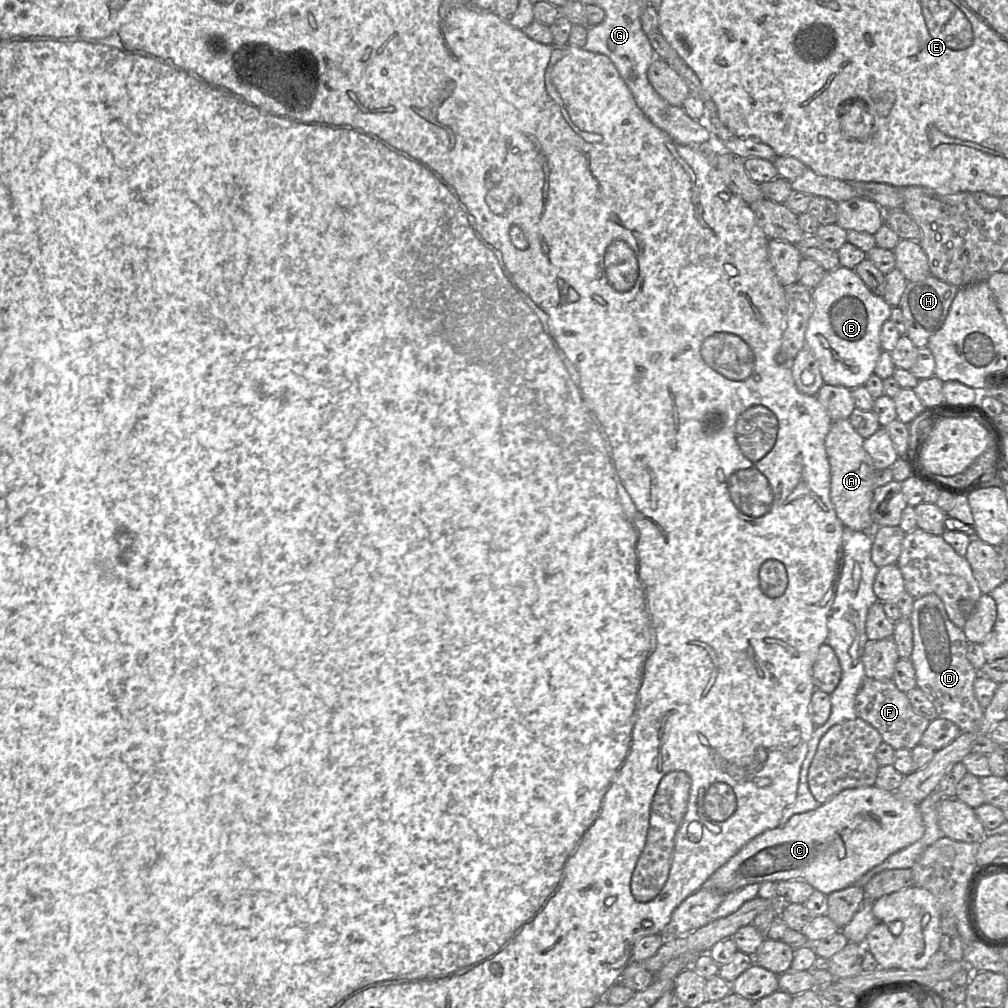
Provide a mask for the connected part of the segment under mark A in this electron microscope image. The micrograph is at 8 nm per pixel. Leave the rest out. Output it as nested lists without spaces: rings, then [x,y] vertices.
[[[848,419],[833,421],[825,439],[830,464],[830,497],[838,519],[854,531],[870,531],[875,527],[870,505],[875,493],[876,467],[863,447],[862,438]]]

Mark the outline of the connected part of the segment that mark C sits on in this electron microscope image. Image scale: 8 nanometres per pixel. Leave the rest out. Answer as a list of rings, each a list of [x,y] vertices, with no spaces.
[[[875,785],[845,789],[815,810],[795,814],[784,826],[767,830],[751,839],[701,888],[728,894],[754,883],[802,880],[828,896],[853,886],[864,874],[889,856],[917,842],[924,832],[919,803],[908,801],[895,792]]]

